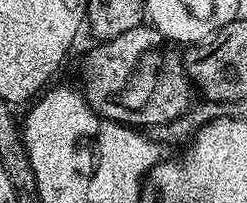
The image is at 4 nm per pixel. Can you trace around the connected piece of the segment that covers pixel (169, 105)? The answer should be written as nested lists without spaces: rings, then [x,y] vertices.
[[[150,25],[129,29],[121,37],[105,39],[94,44],[96,47],[83,59],[83,84],[81,90],[87,101],[102,119],[112,119],[115,123],[126,123],[136,129],[150,129],[182,119],[192,110],[191,95],[193,84],[187,76],[184,56],[180,48]]]

